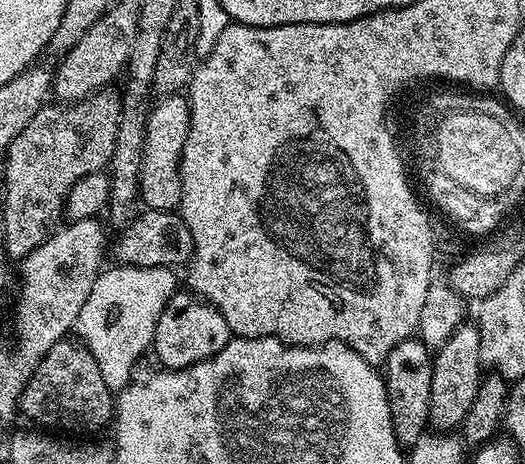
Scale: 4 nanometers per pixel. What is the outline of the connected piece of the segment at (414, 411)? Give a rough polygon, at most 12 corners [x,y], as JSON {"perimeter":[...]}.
{"perimeter":[[432,349],[387,355],[389,414],[401,446],[428,431]]}

